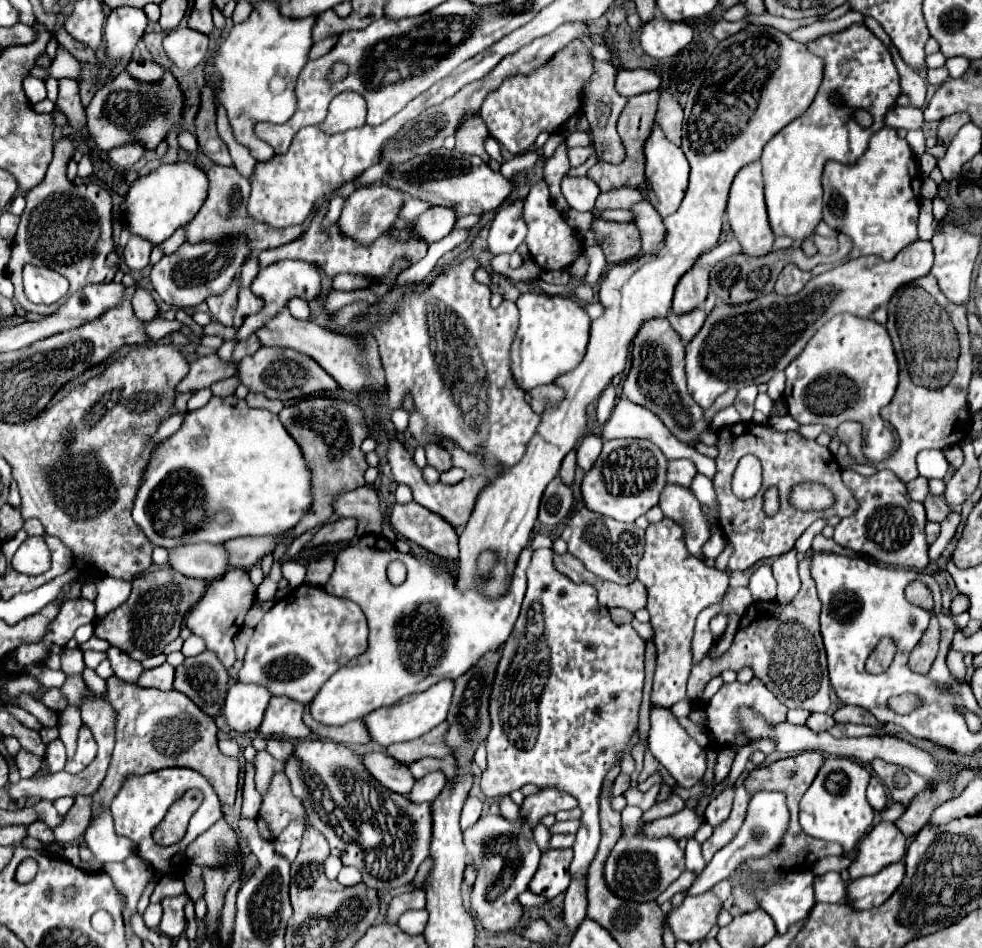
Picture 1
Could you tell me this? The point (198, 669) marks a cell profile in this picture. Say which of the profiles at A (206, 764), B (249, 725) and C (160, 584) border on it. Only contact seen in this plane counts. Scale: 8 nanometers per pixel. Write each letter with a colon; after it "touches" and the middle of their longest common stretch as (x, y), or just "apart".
A: touches (194, 702)
B: touches (225, 696)
C: apart

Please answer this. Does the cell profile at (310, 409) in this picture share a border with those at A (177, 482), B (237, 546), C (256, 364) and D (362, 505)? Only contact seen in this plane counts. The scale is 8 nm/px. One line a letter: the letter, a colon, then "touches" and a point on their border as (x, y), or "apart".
A: touches (305, 466)
B: touches (278, 544)
C: touches (307, 397)
D: touches (343, 491)

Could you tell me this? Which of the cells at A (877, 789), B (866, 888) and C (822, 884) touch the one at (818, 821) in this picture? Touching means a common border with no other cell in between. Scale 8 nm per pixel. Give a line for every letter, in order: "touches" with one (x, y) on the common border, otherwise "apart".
A: touches (866, 795)
B: apart
C: apart

